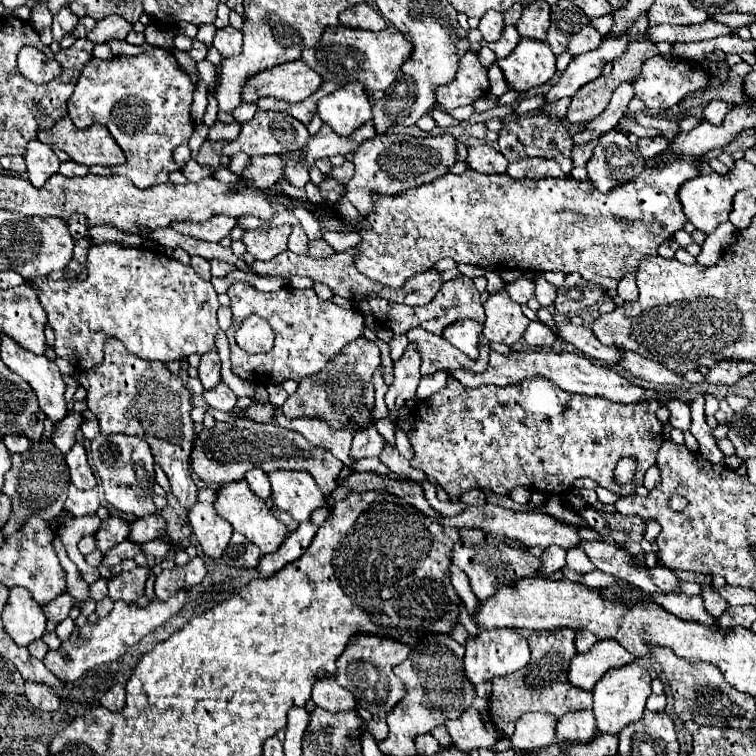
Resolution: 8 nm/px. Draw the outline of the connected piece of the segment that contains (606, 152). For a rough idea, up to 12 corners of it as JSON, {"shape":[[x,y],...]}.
{"shape":[[621,130],[605,132],[587,162],[601,192],[641,174],[645,158]]}

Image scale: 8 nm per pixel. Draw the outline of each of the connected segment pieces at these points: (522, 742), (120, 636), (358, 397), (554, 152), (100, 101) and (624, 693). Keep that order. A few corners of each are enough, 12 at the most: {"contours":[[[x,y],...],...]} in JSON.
{"contours":[[[549,714],[517,720],[513,750],[553,744],[557,720]],[[115,602],[43,662],[65,682],[123,656],[185,602]],[[357,338],[303,378],[287,418],[371,424],[379,348]],[[557,116],[509,120],[509,162],[541,156],[573,170],[573,138]],[[163,48],[89,60],[67,108],[139,188],[169,182],[195,84]],[[643,666],[609,670],[593,690],[601,734],[643,718],[651,676]]]}

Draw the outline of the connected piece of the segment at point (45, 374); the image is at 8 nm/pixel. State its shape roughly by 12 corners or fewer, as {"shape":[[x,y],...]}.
{"shape":[[1,336],[1,360],[33,388],[53,424],[67,414],[55,360]]}

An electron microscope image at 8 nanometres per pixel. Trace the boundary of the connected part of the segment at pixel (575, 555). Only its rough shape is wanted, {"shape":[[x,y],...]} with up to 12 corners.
{"shape":[[581,548],[567,552],[567,566],[579,574],[597,570]]}

